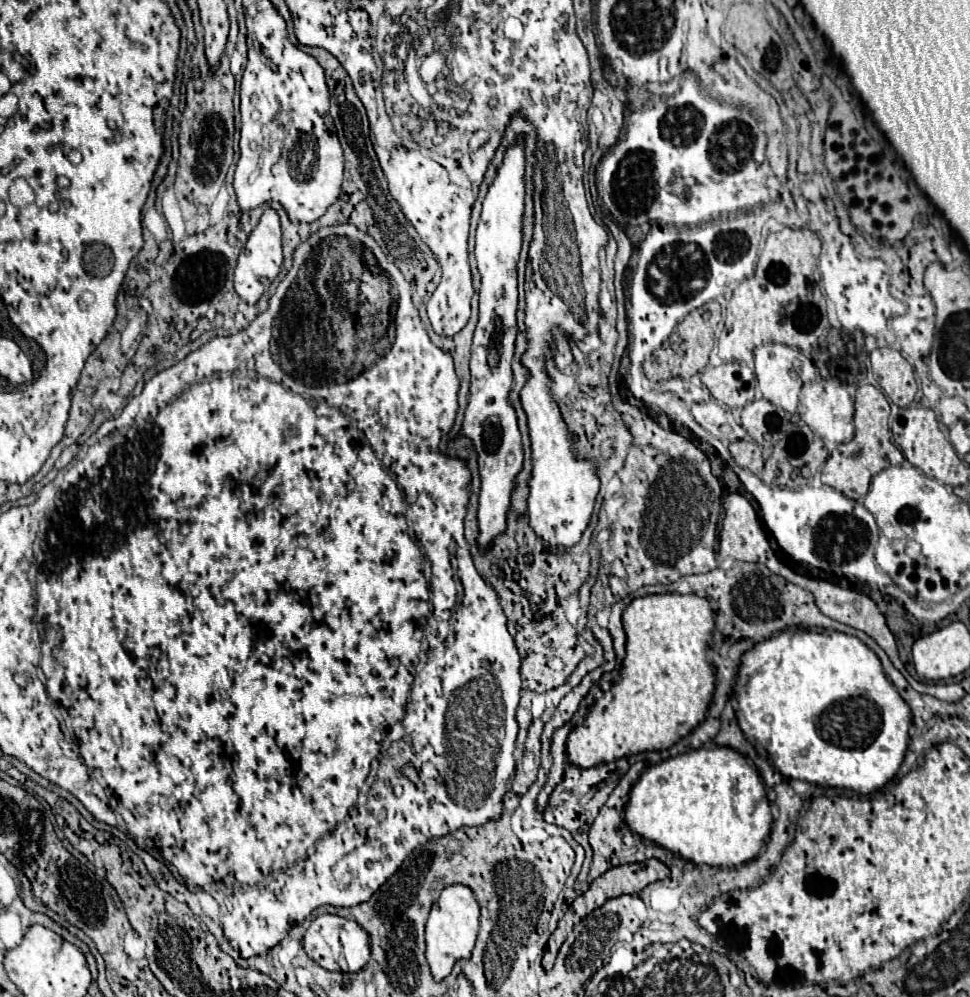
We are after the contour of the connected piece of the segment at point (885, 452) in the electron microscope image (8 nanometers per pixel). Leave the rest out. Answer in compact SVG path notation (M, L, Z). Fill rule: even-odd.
M861 385L855 395L855 435L851 441L837 445L831 457L825 461L821 471L821 481L841 491L849 499L861 499L869 489L869 481L873 475L883 471L885 467L893 467L895 463L903 463L903 453L891 443L889 431L889 403L883 393L873 385Z

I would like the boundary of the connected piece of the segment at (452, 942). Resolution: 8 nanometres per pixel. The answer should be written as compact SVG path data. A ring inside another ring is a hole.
M449 885L443 889L441 897L433 903L431 915L425 925L425 937L427 937L427 961L431 967L431 973L435 981L443 981L453 971L453 965L459 959L469 959L471 951L475 947L479 929L479 905L475 901L475 895L465 885Z

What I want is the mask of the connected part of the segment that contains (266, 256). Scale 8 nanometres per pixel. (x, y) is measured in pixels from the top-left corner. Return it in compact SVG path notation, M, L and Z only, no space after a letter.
M267 207L257 223L257 227L251 231L237 267L235 267L235 291L237 295L247 301L249 305L255 305L263 291L267 291L267 287L273 283L273 279L279 275L281 271L281 263L283 263L283 255L281 255L281 225L279 225L279 215L275 209Z

